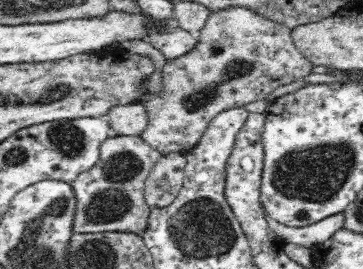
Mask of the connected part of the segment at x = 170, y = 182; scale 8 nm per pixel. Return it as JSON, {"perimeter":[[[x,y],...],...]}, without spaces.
{"perimeter":[[[179,151],[161,155],[145,181],[145,200],[152,208],[168,207],[182,189],[187,157]]]}

